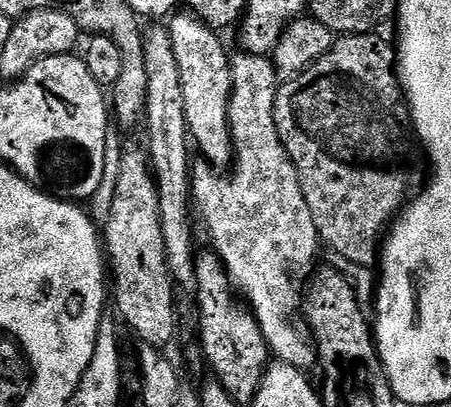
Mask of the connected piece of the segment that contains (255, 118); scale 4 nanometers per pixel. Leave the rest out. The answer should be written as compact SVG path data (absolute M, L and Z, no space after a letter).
M235 54L230 64L230 75L234 81L234 89L230 92L230 138L236 152L236 162L232 167L234 176L221 179L218 176L221 174L209 163L195 162L192 167L192 199L197 214L199 211L206 222L210 243L215 247L211 248L225 265L237 294L254 312L271 356L277 362L292 365L297 371L310 373L318 367L318 352L309 330L300 322L300 312L304 307L308 280L316 270L314 262L318 259L320 248L318 227L312 221L308 201L304 201L296 165L288 157L276 129L274 106L280 86L278 70L265 55L241 54Z

